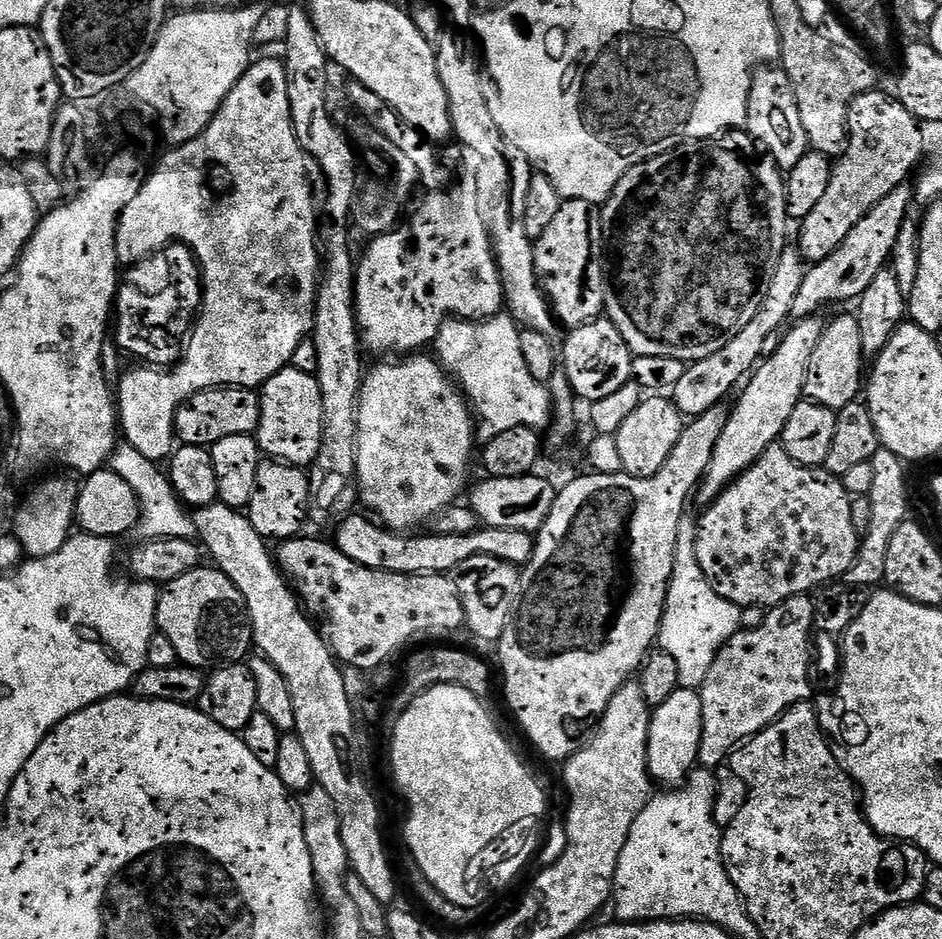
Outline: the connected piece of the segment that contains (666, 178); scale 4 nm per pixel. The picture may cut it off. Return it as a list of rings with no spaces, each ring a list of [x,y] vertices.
[[[729,130],[711,140],[689,140],[680,144],[661,156],[643,160],[635,164],[620,179],[612,195],[602,205],[604,221],[604,250],[606,253],[606,287],[604,289],[604,306],[607,319],[611,320],[628,344],[628,349],[638,356],[669,356],[685,362],[695,362],[702,358],[710,358],[710,354],[718,354],[758,314],[762,302],[766,302],[766,294],[770,290],[770,282],[774,282],[774,270],[778,270],[778,262],[785,248],[789,247],[788,198],[786,195],[786,176],[776,164],[776,159],[764,151],[747,131]]]

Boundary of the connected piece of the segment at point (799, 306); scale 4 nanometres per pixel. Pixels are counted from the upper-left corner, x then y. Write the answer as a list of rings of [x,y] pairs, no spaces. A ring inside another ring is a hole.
[[[905,182],[890,190],[890,194],[882,198],[882,202],[878,202],[878,206],[874,206],[874,210],[870,210],[870,214],[866,214],[866,218],[862,218],[854,230],[850,230],[850,234],[846,234],[842,246],[838,246],[834,254],[825,260],[815,261],[807,269],[802,290],[794,300],[792,316],[801,322],[809,316],[823,313],[823,308],[831,304],[840,304],[843,300],[859,301],[866,286],[870,286],[870,282],[874,282],[874,278],[878,278],[880,271],[891,261],[896,251],[898,234],[909,219],[908,207],[913,207],[913,204],[914,188],[911,183]]]

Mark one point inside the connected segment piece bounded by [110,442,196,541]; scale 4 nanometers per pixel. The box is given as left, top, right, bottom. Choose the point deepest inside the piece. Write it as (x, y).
(162, 514)

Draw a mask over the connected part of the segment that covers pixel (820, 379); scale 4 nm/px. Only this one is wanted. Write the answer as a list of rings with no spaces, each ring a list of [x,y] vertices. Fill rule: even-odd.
[[[852,315],[840,316],[832,322],[830,320],[818,342],[818,346],[814,350],[814,358],[810,358],[808,381],[804,383],[804,396],[809,400],[813,400],[816,404],[821,404],[833,410],[839,410],[842,406],[854,402],[861,395],[862,385],[866,380],[864,363],[866,363],[866,357],[862,350],[862,330],[860,329],[859,319]]]

